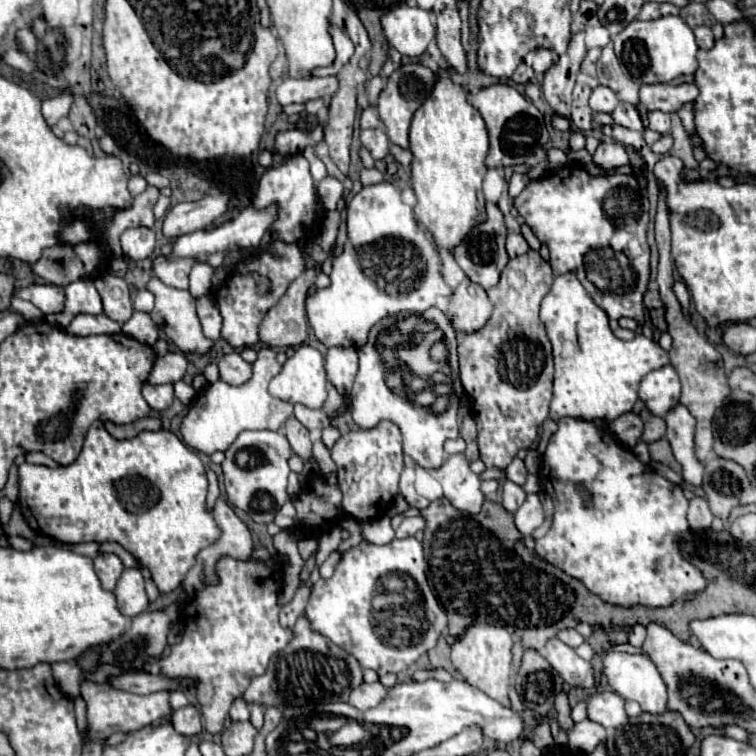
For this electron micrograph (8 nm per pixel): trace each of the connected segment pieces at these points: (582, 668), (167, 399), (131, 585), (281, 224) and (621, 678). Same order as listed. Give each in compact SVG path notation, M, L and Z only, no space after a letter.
M551 638L543 648L543 658L553 666L553 670L563 678L565 684L573 688L593 688L593 668L587 660L579 658L575 650L557 638Z
M145 384L143 386L143 398L147 400L147 404L161 412L167 410L173 402L173 386L171 384L163 384L163 386L153 386L153 384Z
M135 568L123 570L113 594L117 598L117 608L123 616L133 618L133 616L145 612L145 608L149 606L147 596L145 596L145 580L143 580L141 572Z
M302 154L289 156L283 166L273 166L264 173L261 184L259 184L259 192L253 198L253 208L265 210L271 204L279 206L279 212L277 212L275 220L271 222L271 232L275 234L275 238L279 238L287 244L299 242L301 238L305 238L307 230L313 228L313 224L319 220L321 206L317 204L310 164Z
M609 652L603 660L605 670L603 674L609 680L609 686L623 698L639 702L643 712L649 714L665 714L667 712L667 684L663 682L655 664L641 654L627 654L627 652Z

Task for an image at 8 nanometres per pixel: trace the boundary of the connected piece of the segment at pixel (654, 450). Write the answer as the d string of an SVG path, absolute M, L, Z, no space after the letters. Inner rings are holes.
M661 438L659 442L649 444L649 452L651 452L651 458L653 458L653 460L657 460L657 462L663 462L663 464L671 466L675 472L681 472L681 466L679 466L679 462L677 462L677 460L675 460L675 456L673 456L671 446L669 446L667 438Z

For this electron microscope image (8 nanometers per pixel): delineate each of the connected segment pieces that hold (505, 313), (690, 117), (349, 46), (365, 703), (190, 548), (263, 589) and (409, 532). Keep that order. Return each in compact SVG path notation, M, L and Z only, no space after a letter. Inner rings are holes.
M529 250L519 258L511 258L501 274L499 284L487 290L493 302L493 316L489 318L487 326L475 334L457 334L461 382L471 400L471 414L477 422L477 430L481 430L479 452L485 466L505 470L517 456L519 448L529 448L537 440L539 428L543 420L549 416L553 388L553 356L543 322L539 320L539 306L551 290L551 284L551 266L541 260L539 252Z
M688 102L684 104L678 111L677 114L680 117L682 124L687 132L690 143L693 147L705 148L703 141L698 136L695 124L694 124L694 106L695 102Z
M329 24L329 34L331 34L333 44L335 44L335 50L337 50L337 60L335 60L333 66L313 70L313 76L331 76L331 74L337 74L337 72L343 68L343 64L347 64L349 58L353 56L355 46L353 46L351 38L347 36L345 28L339 28L339 26L335 26L335 24Z
M373 682L373 684L361 684L357 686L351 696L349 696L349 704L359 708L359 710L367 710L367 708L373 708L377 704L383 702L383 698L387 696L387 690L385 686L381 686L381 682Z
M93 422L89 432L87 432L87 438L85 438L85 444L83 444L83 450L79 454L79 458L69 464L69 466L59 466L59 468L47 468L47 466L37 466L37 464L29 464L29 462L23 462L19 466L19 506L21 506L21 512L27 520L27 524L41 536L49 536L49 538L55 538L55 540L61 540L65 544L81 544L81 542L117 542L121 544L125 550L129 550L143 566L147 566L151 570L151 576L153 576L153 582L157 584L159 592L173 592L175 588L181 586L181 582L185 580L187 572L195 566L195 558L197 558L197 552L201 552L203 548L215 544L221 536L221 530L213 518L213 512L207 510L207 476L205 476L205 466L201 462L201 458L197 456L197 452L193 452L191 448L187 448L173 432L169 430L159 430L159 432L143 432L143 434L137 434L135 438L131 440L115 440L107 434L107 430L103 428L103 422Z
M261 546L249 560L221 558L217 572L221 582L203 588L181 612L181 624L185 626L183 642L173 644L167 656L149 666L149 672L195 682L205 730L211 734L223 730L235 698L247 690L255 676L265 672L271 656L283 650L295 636L291 628L279 624L283 570L277 554Z
M421 515L408 517L402 521L400 526L397 528L397 538L409 538L419 531L423 531L426 522Z

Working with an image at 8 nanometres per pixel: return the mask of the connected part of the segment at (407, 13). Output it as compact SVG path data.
M407 4L385 14L381 24L389 44L409 58L421 56L437 32L431 12Z

